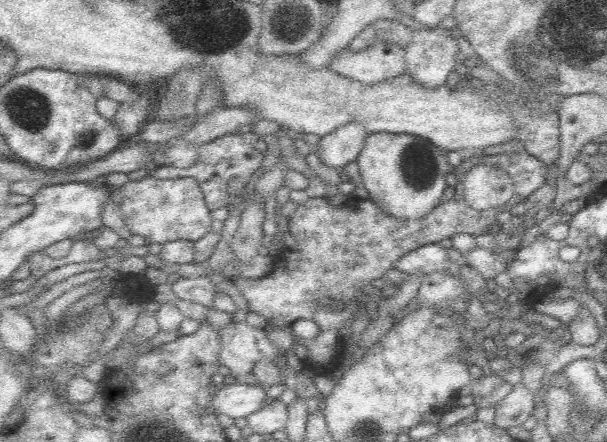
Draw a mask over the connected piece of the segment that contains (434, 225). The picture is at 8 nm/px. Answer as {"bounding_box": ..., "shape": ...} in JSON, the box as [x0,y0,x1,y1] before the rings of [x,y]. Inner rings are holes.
{"bounding_box":[236,150,548,373],"shape":[[[525,150],[520,153],[512,153],[510,155],[482,155],[482,157],[472,157],[468,161],[464,161],[454,174],[458,180],[455,185],[455,194],[448,201],[440,202],[432,211],[428,212],[424,217],[417,220],[400,220],[396,219],[384,211],[382,211],[372,200],[356,201],[354,205],[340,204],[339,206],[331,205],[328,197],[309,197],[298,205],[296,210],[288,218],[289,233],[296,239],[296,246],[290,249],[281,248],[275,259],[272,270],[259,279],[241,277],[236,283],[242,295],[247,299],[250,311],[262,315],[267,323],[272,323],[280,329],[293,334],[293,323],[297,319],[312,319],[318,324],[320,331],[316,337],[312,339],[302,339],[293,334],[294,344],[302,345],[306,348],[306,359],[303,365],[306,369],[316,373],[331,372],[341,362],[340,339],[338,331],[344,326],[350,326],[354,317],[358,313],[366,310],[362,307],[360,295],[362,292],[370,289],[370,283],[374,279],[378,279],[384,275],[389,269],[395,268],[396,262],[404,255],[423,247],[430,243],[439,243],[440,241],[458,235],[458,233],[466,233],[474,237],[484,235],[498,226],[495,216],[501,210],[509,211],[521,201],[525,201],[540,187],[547,182],[548,167],[540,159],[528,154]],[[482,161],[492,161],[493,167],[498,167],[506,171],[514,182],[514,195],[505,205],[492,207],[490,209],[474,209],[470,207],[463,196],[463,182],[466,173],[480,165]]]}

